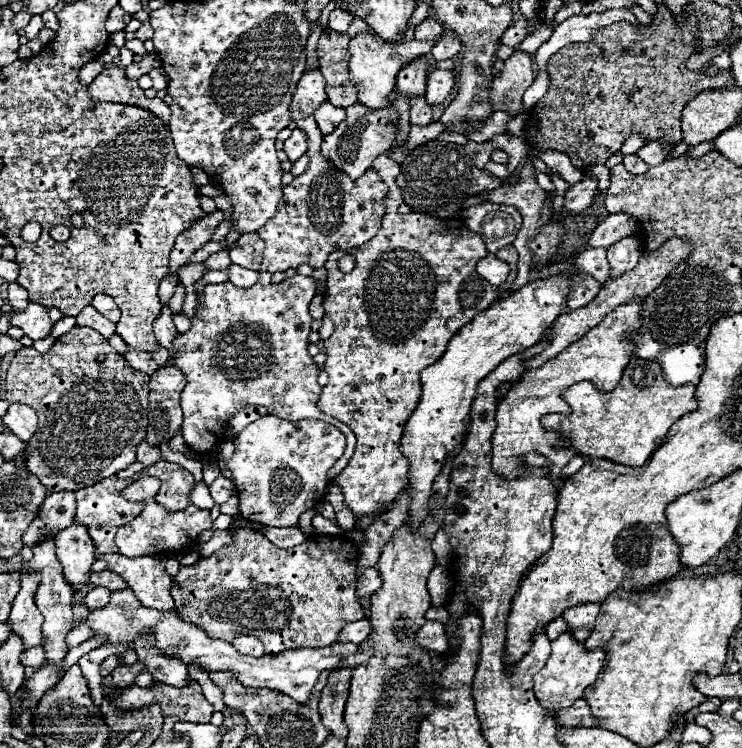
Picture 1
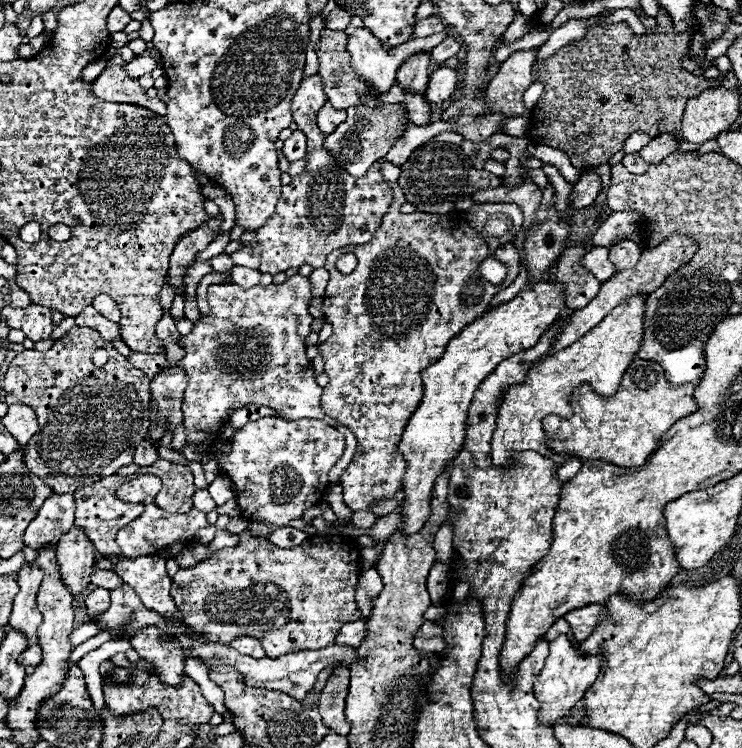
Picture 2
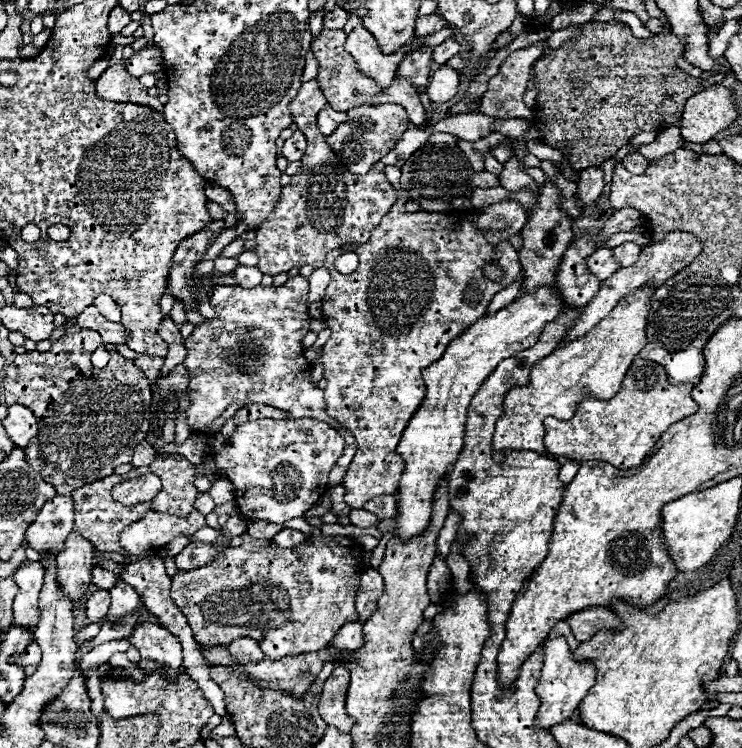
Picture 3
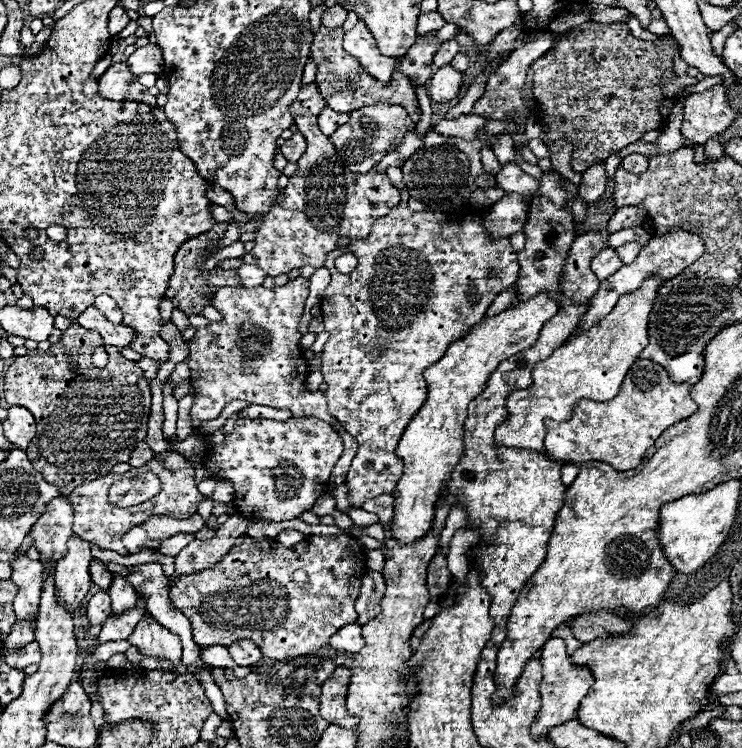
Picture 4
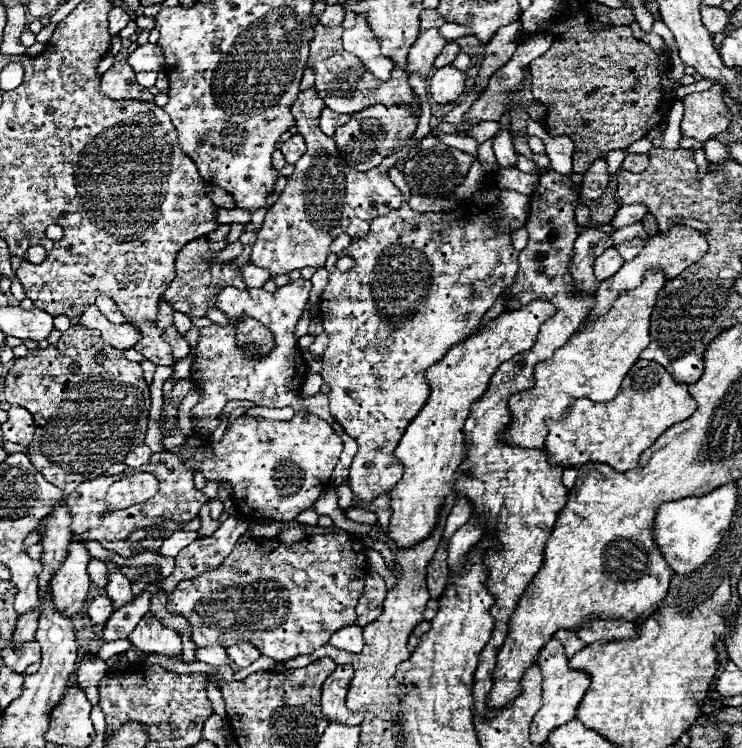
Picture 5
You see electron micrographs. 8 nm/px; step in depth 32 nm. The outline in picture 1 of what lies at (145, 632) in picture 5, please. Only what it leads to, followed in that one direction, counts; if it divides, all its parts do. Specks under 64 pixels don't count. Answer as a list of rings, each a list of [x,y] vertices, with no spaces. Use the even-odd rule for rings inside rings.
[[[146,632],[142,636],[138,636],[134,640],[134,650],[138,652],[138,660],[146,664],[146,670],[162,684],[170,684],[176,688],[186,686],[188,680],[188,672],[186,672],[186,664],[176,658],[176,656],[168,656],[162,654],[156,648],[154,642],[154,632]]]

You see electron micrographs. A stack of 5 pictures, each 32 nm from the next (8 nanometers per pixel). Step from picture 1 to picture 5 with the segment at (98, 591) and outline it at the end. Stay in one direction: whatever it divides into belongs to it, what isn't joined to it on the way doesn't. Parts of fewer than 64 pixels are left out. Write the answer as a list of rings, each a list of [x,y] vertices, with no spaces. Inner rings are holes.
[[[98,596],[98,598],[92,598],[92,600],[88,602],[86,612],[88,612],[88,618],[92,620],[92,624],[104,626],[106,620],[112,616],[114,608],[112,608],[112,602],[110,602],[106,596]]]

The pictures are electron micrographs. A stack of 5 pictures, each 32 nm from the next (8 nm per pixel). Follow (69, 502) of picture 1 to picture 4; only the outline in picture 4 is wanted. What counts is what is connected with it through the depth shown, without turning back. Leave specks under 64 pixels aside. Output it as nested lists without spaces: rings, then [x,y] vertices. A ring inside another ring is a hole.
[[[66,496],[52,500],[46,512],[38,518],[38,524],[34,524],[34,530],[30,530],[30,536],[34,538],[34,546],[42,552],[42,580],[46,580],[60,556],[66,554],[66,542],[72,536],[72,508]]]

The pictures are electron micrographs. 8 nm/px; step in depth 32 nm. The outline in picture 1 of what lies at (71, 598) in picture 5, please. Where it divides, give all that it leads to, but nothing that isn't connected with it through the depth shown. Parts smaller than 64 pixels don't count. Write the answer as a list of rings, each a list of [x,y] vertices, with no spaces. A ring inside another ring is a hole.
[[[72,524],[62,530],[56,538],[56,556],[62,564],[64,580],[74,592],[80,592],[82,586],[88,584],[90,566],[96,560],[96,548],[86,532],[86,526]]]

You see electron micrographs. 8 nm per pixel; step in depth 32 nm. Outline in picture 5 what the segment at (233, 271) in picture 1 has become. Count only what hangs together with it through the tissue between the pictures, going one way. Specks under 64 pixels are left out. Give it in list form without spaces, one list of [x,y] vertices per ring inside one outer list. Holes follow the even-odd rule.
[[[254,264],[242,266],[242,276],[244,276],[248,288],[262,288],[272,278],[266,268],[258,268]]]

